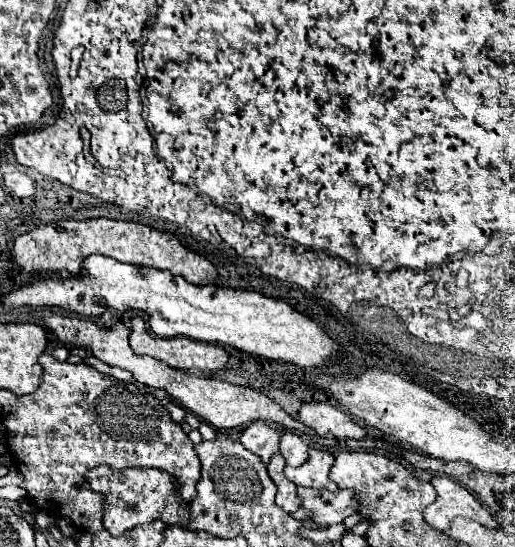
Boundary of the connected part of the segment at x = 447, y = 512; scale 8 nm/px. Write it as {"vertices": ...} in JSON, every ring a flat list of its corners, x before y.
{"vertices":[[436,475,430,483,434,485,438,497,430,507,426,507,424,517,434,529,450,529,450,521,456,517,468,517,486,527,498,527,498,521,490,515,490,511,460,483,446,475]]}

